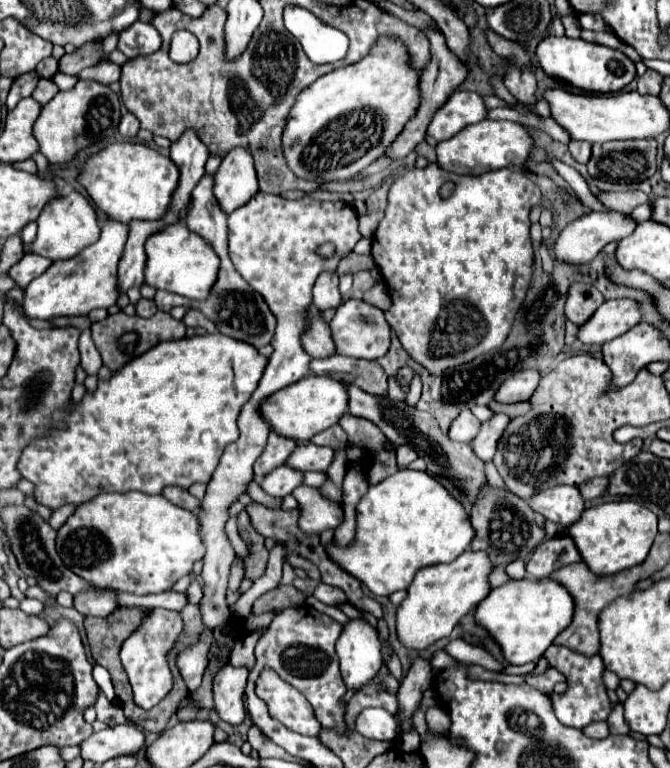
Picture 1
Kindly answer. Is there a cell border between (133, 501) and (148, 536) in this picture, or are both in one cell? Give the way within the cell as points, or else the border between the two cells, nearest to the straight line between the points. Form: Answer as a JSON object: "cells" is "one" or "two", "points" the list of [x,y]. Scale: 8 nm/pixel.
{"cells":"one","points":[[148,523]]}

